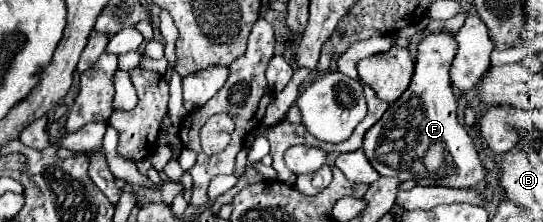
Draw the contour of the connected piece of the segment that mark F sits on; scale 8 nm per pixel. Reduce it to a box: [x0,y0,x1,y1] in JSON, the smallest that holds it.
[363,31,485,187]

